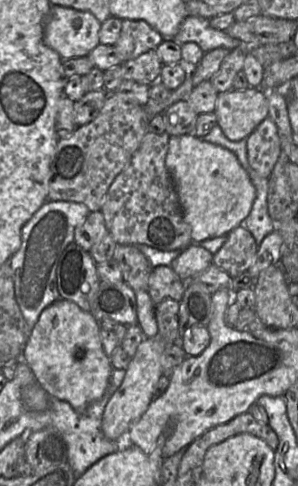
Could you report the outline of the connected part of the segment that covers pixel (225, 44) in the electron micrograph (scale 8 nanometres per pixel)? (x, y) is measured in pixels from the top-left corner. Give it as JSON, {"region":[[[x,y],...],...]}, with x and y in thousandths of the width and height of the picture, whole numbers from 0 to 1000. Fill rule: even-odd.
{"region":[[[661,33],[624,35],[577,82],[604,93],[651,86],[685,109],[725,99],[779,103],[809,88],[805,82],[775,76],[752,62],[711,58],[701,39]]]}

